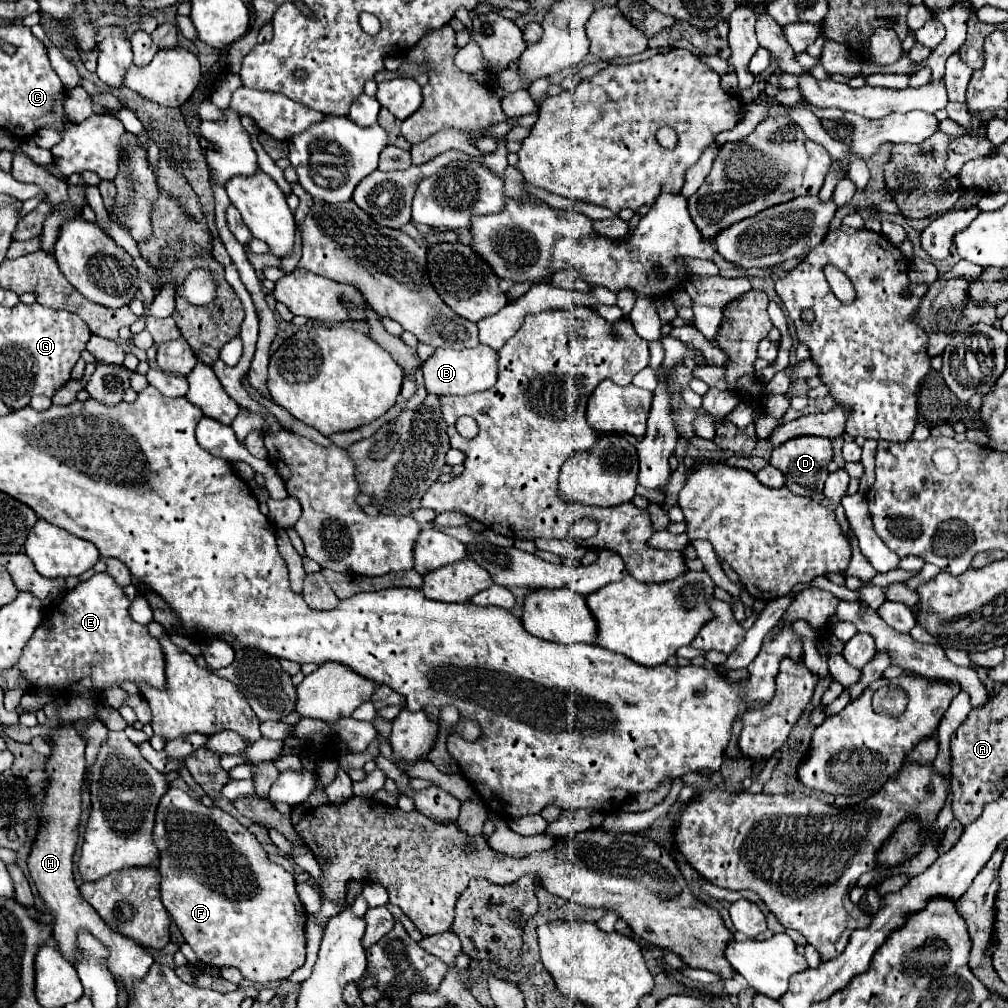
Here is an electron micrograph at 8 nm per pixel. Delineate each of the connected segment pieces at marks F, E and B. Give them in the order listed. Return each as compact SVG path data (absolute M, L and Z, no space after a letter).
M170 787L158 803L152 833L152 841L158 847L158 869L162 873L162 903L202 963L238 967L244 979L258 985L282 981L304 965L304 925L308 913L298 899L294 877L284 867L268 861L266 851L244 825L226 811L206 807L188 793Z
M94 573L88 581L78 583L74 591L66 593L64 603L52 609L50 619L36 629L20 663L10 671L2 671L6 685L28 691L50 687L62 693L90 693L94 697L122 681L146 681L162 689L166 675L160 643L150 637L144 625L130 619L128 607L128 597L108 573Z
M476 345L472 349L436 349L424 365L424 381L428 393L436 395L468 395L476 391L486 391L494 387L498 375L498 353L486 345Z

